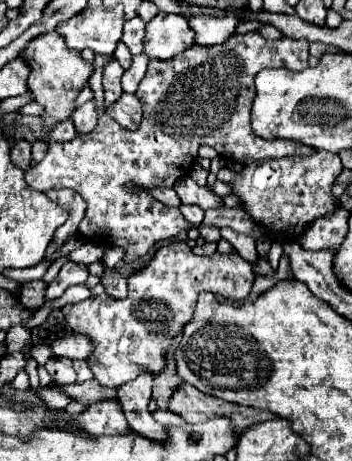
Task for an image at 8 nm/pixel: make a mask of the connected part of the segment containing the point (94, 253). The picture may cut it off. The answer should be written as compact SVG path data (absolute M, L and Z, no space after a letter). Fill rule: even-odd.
M85 241L77 251L69 253L69 261L75 261L79 265L91 265L95 261L101 261L103 259L103 247L97 245L97 243L89 243Z

